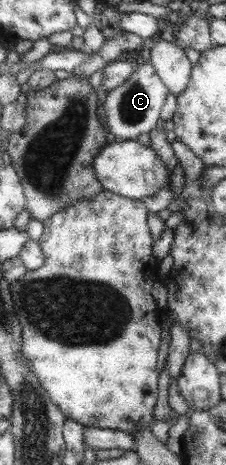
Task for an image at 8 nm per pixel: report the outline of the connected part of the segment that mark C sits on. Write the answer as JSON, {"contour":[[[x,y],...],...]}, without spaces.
{"contour":[[[145,56],[139,58],[138,70],[131,74],[126,83],[115,88],[115,90],[102,94],[103,100],[100,112],[102,113],[103,123],[112,139],[119,141],[133,140],[142,132],[150,133],[161,120],[161,110],[163,110],[163,104],[165,104],[169,93],[170,90],[156,71],[155,65],[149,62]]]}

